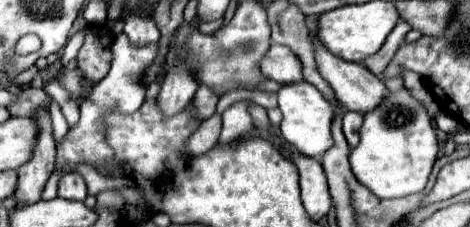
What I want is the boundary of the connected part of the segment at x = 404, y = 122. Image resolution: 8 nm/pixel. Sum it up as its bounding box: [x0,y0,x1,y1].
[350,88,438,198]

